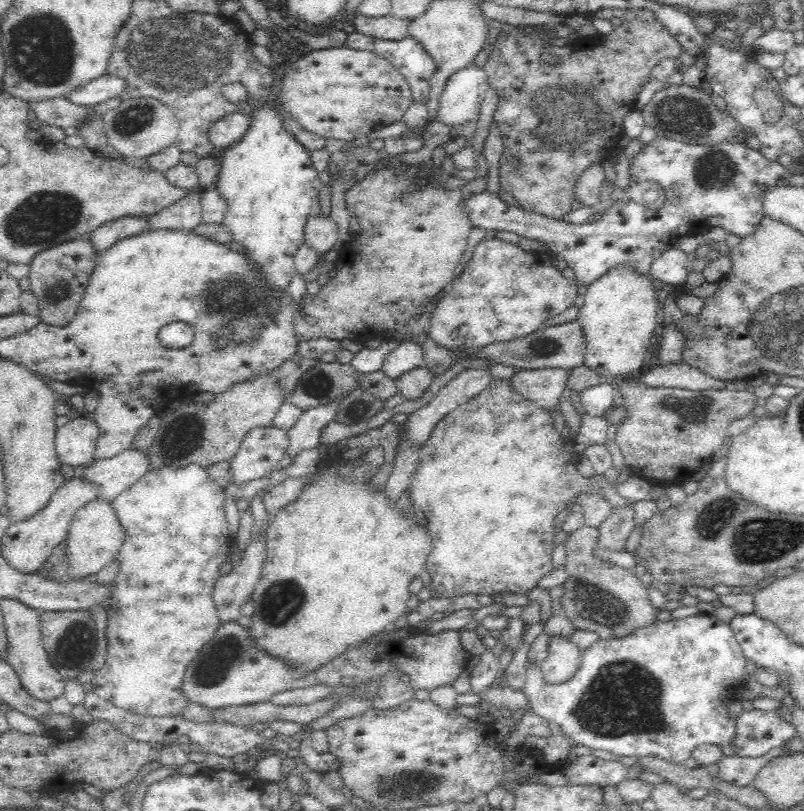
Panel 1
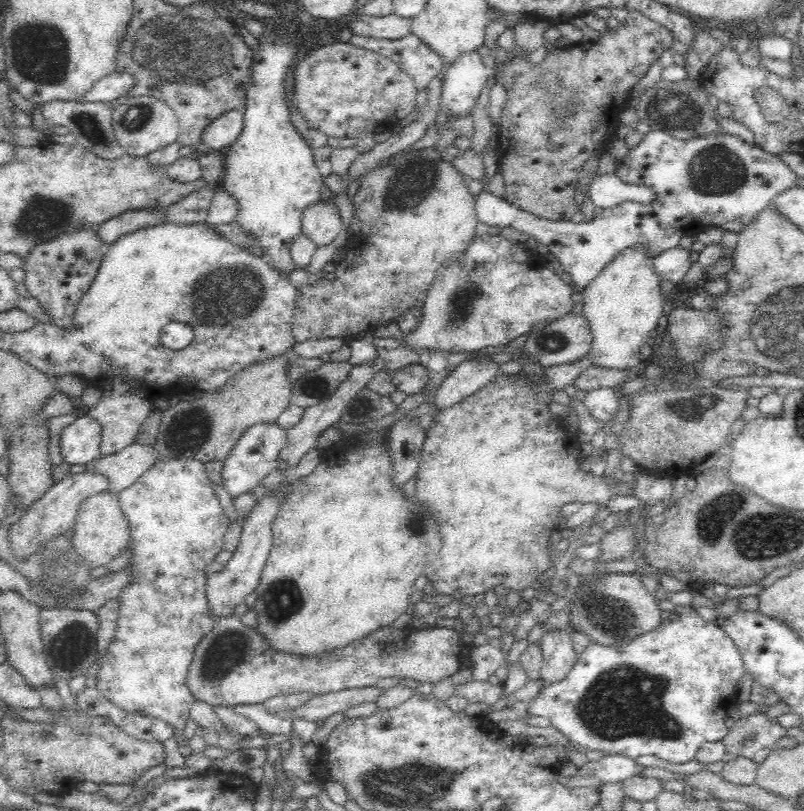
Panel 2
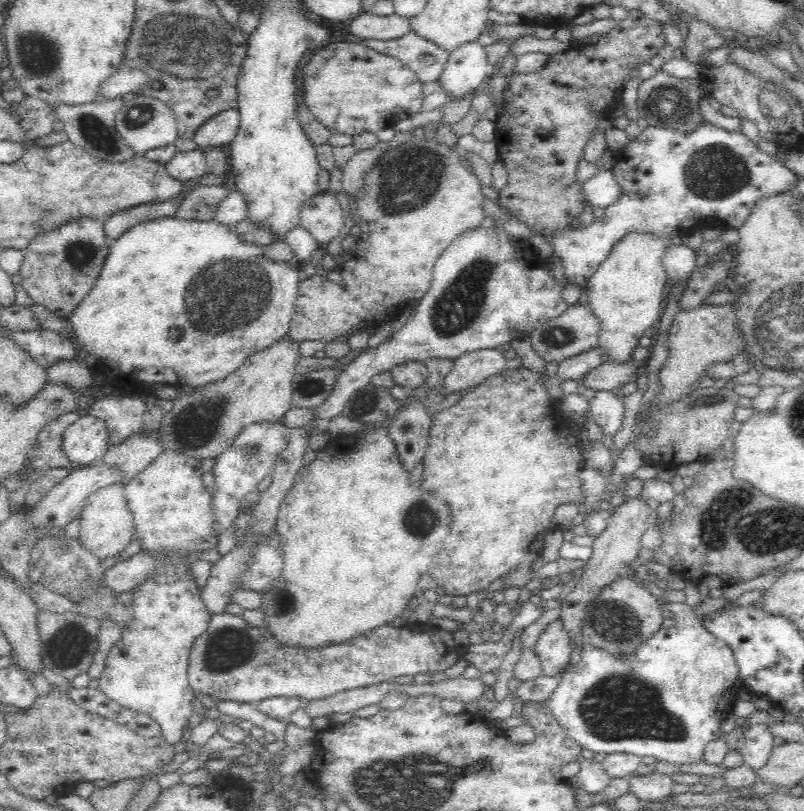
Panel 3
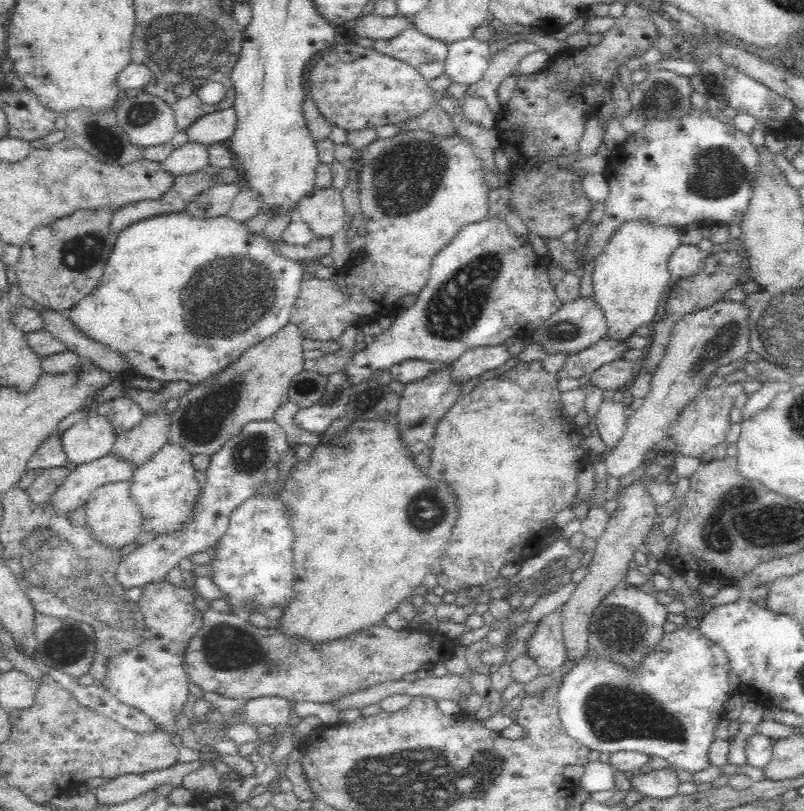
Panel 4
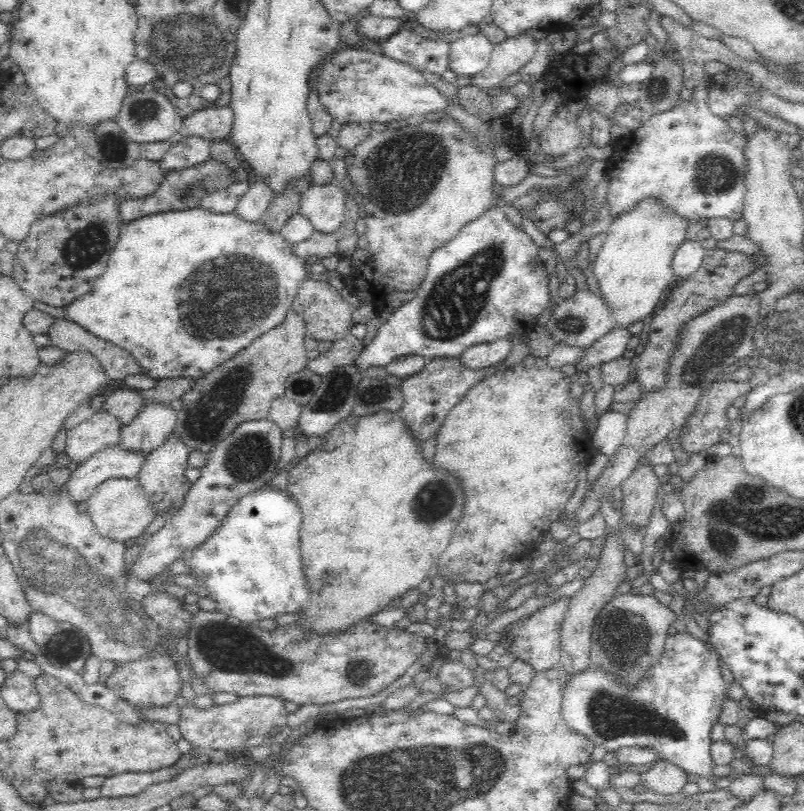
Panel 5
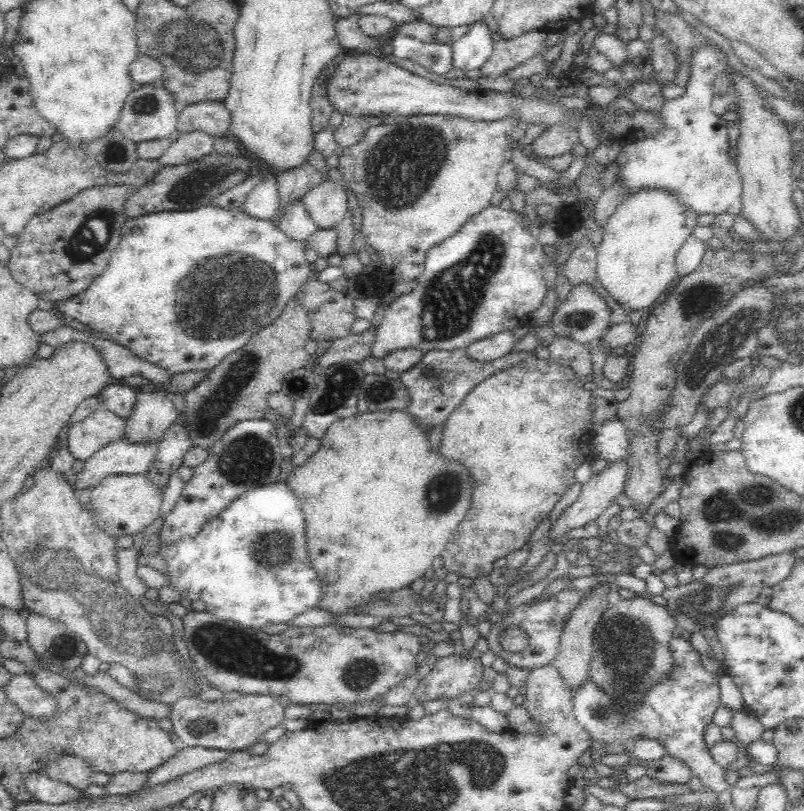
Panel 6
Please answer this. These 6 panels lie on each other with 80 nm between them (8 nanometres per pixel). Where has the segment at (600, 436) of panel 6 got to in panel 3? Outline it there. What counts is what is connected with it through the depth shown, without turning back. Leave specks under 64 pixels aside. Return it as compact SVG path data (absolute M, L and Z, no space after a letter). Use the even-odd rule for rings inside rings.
M595 391L593 399L589 402L589 408L596 424L602 429L604 438L610 442L622 426L624 418L622 399L616 397L612 391Z

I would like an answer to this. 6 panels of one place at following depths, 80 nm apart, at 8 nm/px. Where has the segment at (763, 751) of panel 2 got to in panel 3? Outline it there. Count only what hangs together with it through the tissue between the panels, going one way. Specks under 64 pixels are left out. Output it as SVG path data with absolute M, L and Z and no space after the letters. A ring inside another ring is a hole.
M744 723L738 728L734 727L723 739L730 749L735 748L742 752L744 762L755 771L766 764L775 746L772 733L768 731L766 724L748 727Z

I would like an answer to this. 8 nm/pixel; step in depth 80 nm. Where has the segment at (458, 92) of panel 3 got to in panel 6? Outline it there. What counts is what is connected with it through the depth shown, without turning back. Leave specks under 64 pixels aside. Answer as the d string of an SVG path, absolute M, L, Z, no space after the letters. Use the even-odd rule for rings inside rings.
M484 18L470 24L466 34L451 44L452 67L464 72L480 69L492 55L492 36Z

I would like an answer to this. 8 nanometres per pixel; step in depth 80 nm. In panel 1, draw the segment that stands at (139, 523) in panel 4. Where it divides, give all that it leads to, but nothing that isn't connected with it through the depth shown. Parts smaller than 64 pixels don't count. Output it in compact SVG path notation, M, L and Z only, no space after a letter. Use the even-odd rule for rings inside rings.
M94 498L76 511L72 526L66 538L67 562L72 566L72 577L76 580L88 578L89 574L99 573L115 560L124 544L124 527L114 513L111 501Z

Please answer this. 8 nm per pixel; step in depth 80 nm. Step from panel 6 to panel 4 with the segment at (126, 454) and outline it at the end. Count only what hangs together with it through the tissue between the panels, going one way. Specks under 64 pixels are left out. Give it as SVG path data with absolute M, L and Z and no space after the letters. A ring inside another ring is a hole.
M108 452L70 471L63 484L52 493L49 506L68 515L84 506L99 486L106 482L130 481L135 470L135 464Z

